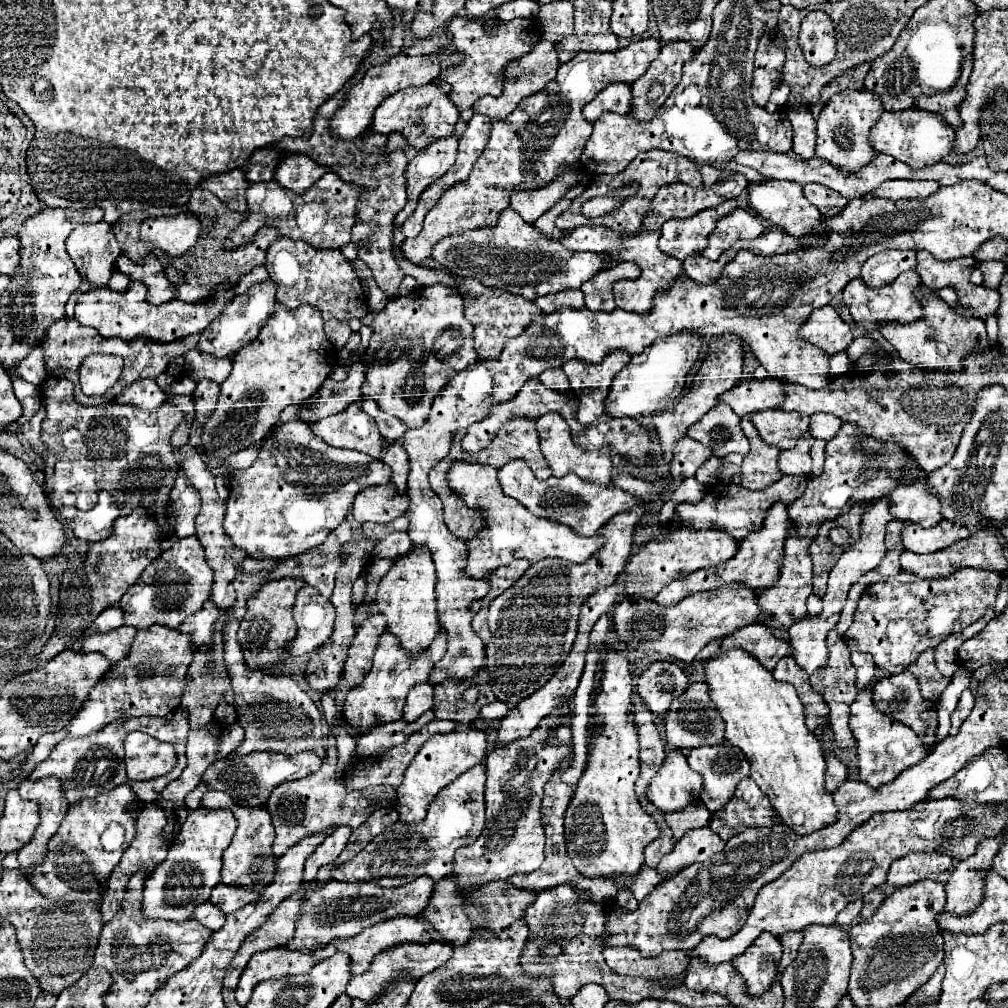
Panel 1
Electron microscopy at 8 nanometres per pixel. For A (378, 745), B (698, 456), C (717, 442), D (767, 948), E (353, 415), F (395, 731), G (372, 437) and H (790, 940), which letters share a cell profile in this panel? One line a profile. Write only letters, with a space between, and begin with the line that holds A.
A F
B
C
D
E G
H

